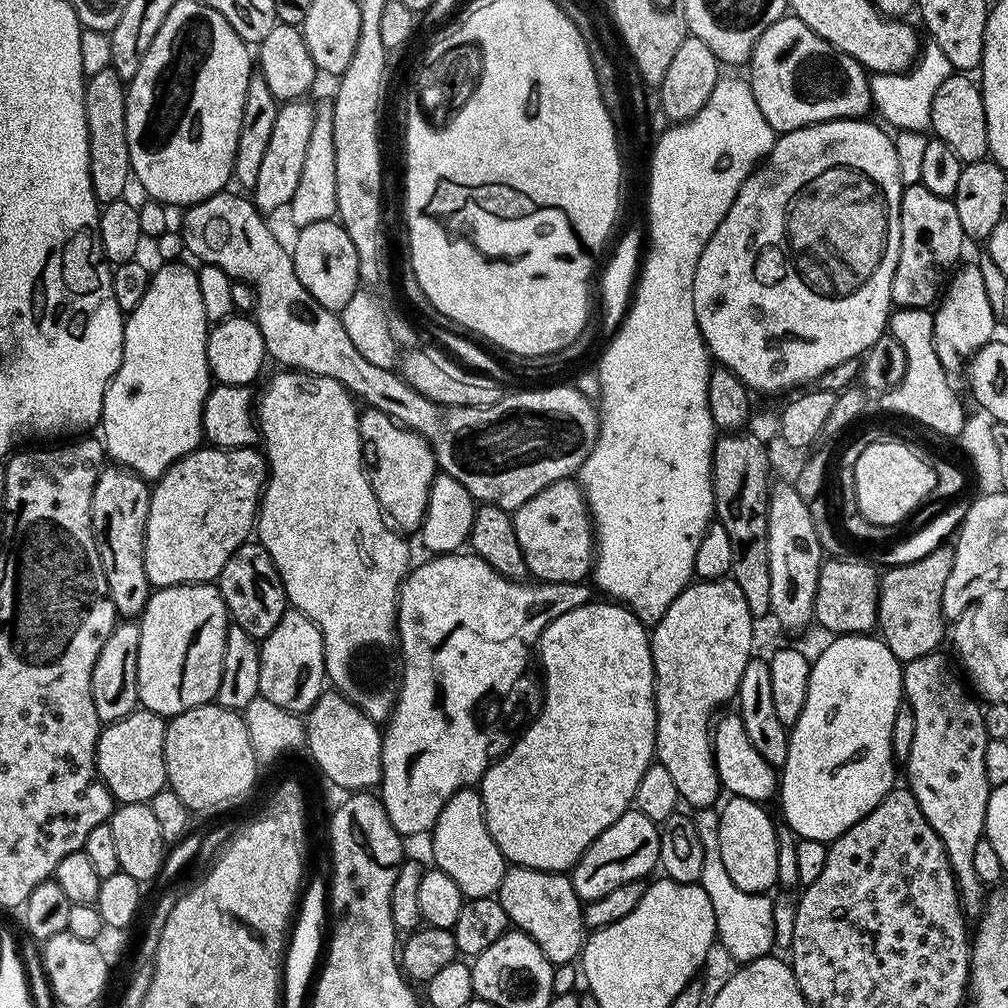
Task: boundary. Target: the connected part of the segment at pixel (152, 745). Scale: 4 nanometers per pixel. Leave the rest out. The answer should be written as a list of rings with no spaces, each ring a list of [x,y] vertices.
[[[137,710],[126,718],[115,720],[101,731],[96,743],[96,774],[108,787],[113,801],[121,805],[152,801],[166,787],[166,720],[156,712]]]

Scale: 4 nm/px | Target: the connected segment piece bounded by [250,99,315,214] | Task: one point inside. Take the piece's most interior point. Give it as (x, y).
(281, 170)

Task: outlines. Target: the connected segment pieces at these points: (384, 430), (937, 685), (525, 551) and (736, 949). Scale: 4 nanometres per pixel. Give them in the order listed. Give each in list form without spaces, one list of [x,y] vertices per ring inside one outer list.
[[[371,407],[364,411],[359,413],[360,443],[364,450],[368,481],[372,484],[374,494],[385,517],[397,529],[419,529],[426,514],[432,484],[438,475],[435,454],[423,437],[385,413]]]
[[[937,650],[926,654],[922,658],[914,658],[907,661],[903,665],[902,671],[904,674],[904,696],[906,697],[906,703],[912,708],[914,714],[914,740],[913,745],[910,746],[910,754],[906,761],[906,767],[908,767],[908,781],[906,781],[907,787],[912,793],[916,795],[916,801],[918,806],[922,806],[922,814],[926,814],[926,822],[930,822],[930,826],[934,826],[934,830],[938,834],[938,838],[942,838],[942,846],[946,850],[946,854],[950,858],[950,866],[955,872],[956,884],[959,886],[961,903],[963,904],[965,911],[969,915],[977,915],[984,904],[984,886],[976,876],[974,872],[974,850],[978,847],[978,842],[985,839],[984,823],[986,822],[986,802],[984,799],[984,788],[989,785],[986,778],[986,746],[988,745],[988,735],[986,734],[986,726],[984,725],[984,713],[981,705],[976,705],[977,701],[970,695],[969,689],[966,687],[965,681],[959,680],[956,677],[956,672],[952,669],[952,664],[943,656],[943,651]]]
[[[571,479],[559,480],[549,488],[543,488],[534,498],[516,509],[514,523],[525,564],[537,581],[575,584],[593,571],[593,523],[579,483]]]
[[[713,807],[700,808],[693,813],[692,817],[702,841],[703,850],[702,874],[698,883],[710,898],[710,904],[714,909],[719,945],[723,945],[729,956],[738,964],[756,961],[760,957],[769,955],[775,947],[773,899],[765,893],[739,890],[738,886],[731,881],[730,874],[723,865],[721,842],[718,838],[719,811]]]

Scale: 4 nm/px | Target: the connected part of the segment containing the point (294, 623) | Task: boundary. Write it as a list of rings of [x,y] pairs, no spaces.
[[[285,611],[278,626],[260,644],[260,695],[282,710],[307,714],[326,691],[324,671],[329,668],[319,626],[306,614]]]

